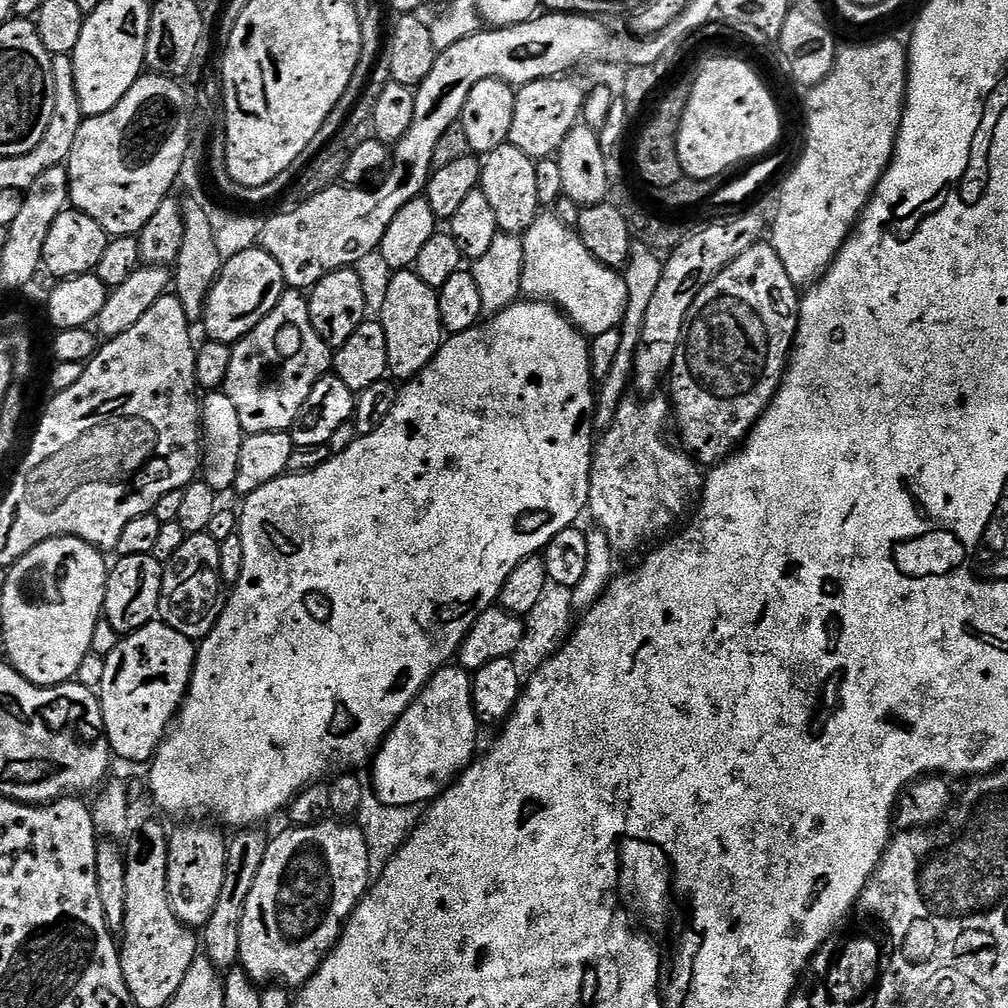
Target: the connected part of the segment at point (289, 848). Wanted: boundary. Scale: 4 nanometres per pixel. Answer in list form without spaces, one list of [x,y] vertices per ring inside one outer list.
[[[332,818],[323,824],[312,824],[309,828],[288,826],[285,832],[269,839],[241,922],[238,964],[248,972],[251,980],[260,986],[279,982],[296,990],[320,969],[320,964],[338,942],[353,910],[359,906],[370,887],[370,859],[367,852],[367,838],[359,826],[352,822],[337,822]]]

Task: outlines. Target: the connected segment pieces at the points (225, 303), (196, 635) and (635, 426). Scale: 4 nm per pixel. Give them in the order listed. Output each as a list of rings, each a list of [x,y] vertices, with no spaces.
[[[259,246],[247,248],[236,257],[225,259],[224,269],[204,303],[202,325],[211,339],[231,346],[250,334],[250,330],[254,330],[254,326],[258,326],[258,322],[278,306],[285,291],[286,281],[280,261]]]
[[[207,532],[188,534],[182,546],[164,564],[159,619],[188,640],[199,642],[212,633],[225,603],[226,582],[222,578],[220,541]]]
[[[625,398],[621,402],[620,409],[617,411],[617,416],[613,420],[613,425],[610,426],[608,432],[603,433],[603,435],[599,437],[592,457],[592,477],[590,478],[590,494],[588,495],[587,511],[590,513],[590,516],[592,512],[593,518],[596,519],[594,520],[595,527],[605,532],[606,538],[609,539],[609,544],[612,547],[612,551],[616,554],[621,554],[621,552],[636,552],[639,548],[644,547],[644,549],[647,549],[649,546],[655,545],[661,538],[667,537],[669,533],[685,519],[686,513],[693,507],[694,501],[699,497],[703,489],[705,478],[705,473],[702,471],[701,465],[697,464],[696,461],[684,451],[683,447],[677,446],[675,443],[672,445],[671,442],[668,441],[668,428],[670,432],[669,401],[667,399],[656,400],[660,398],[635,399],[636,400]]]

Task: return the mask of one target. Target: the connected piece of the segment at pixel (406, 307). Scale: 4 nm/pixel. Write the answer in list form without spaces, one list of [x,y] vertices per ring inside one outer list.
[[[414,270],[391,273],[379,321],[386,330],[388,370],[397,381],[407,382],[417,376],[434,359],[444,343],[446,333],[440,321],[439,301],[437,289],[426,286],[426,282],[422,282]]]

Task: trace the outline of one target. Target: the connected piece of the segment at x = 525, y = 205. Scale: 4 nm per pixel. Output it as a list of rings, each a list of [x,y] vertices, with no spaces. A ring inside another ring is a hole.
[[[510,143],[498,146],[483,157],[479,191],[484,192],[487,200],[490,201],[490,206],[494,209],[494,218],[498,218],[500,232],[523,234],[542,212],[542,207],[540,207],[540,176],[536,173],[536,168],[538,168],[537,161],[531,160],[529,156],[522,154],[522,150],[518,150],[518,146]]]

